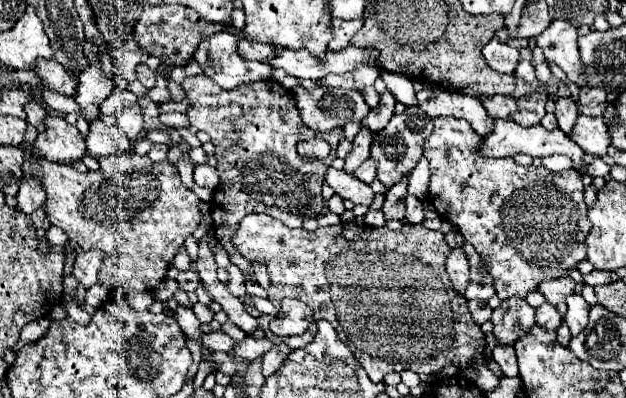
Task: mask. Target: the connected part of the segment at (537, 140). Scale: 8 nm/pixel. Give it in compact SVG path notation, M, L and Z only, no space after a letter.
M511 118L507 120L495 120L493 124L493 130L483 136L483 144L479 144L479 152L487 158L507 158L507 156L513 156L513 154L529 154L529 156L539 156L539 158L545 158L545 156L551 156L551 154L565 154L573 160L573 168L579 170L579 172L585 172L585 164L583 164L583 150L569 138L565 136L561 130L545 130L543 126L531 126L531 128L525 128L525 126L519 126L517 122L513 122Z

